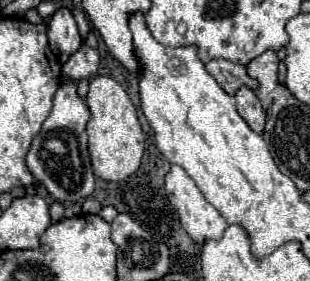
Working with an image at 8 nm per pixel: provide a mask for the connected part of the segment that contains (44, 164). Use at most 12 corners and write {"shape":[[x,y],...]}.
{"shape":[[63,81],[27,153],[33,177],[61,203],[95,189],[89,107]]}

